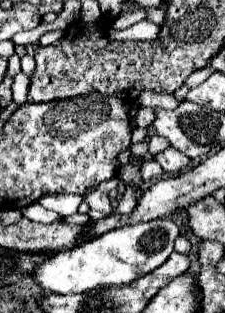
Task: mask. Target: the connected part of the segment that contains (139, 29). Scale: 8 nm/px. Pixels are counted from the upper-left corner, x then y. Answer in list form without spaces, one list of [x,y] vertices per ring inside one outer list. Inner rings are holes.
[[[144,19],[133,24],[131,27],[124,30],[117,30],[110,27],[108,33],[112,40],[139,40],[154,42],[158,40],[158,32],[160,27],[154,23]]]

